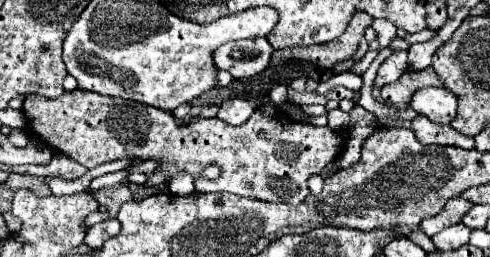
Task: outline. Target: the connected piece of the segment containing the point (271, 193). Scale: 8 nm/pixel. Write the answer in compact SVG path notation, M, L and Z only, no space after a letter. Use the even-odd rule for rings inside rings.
M72 90L64 92L56 100L48 100L44 96L26 96L22 112L30 120L32 130L48 142L52 148L58 148L78 164L86 168L96 168L98 164L120 160L120 158L132 158L136 162L142 160L152 160L160 158L162 168L168 170L168 176L172 178L176 172L188 172L196 178L194 188L196 192L230 192L236 196L248 196L256 200L266 200L266 202L284 202L298 206L302 204L308 194L308 178L314 174L322 174L322 170L334 162L346 148L350 134L348 132L336 132L328 126L306 126L300 122L294 122L284 110L278 110L274 106L260 108L252 114L252 118L242 124L242 126L228 126L218 118L202 118L188 124L178 122L170 112L162 112L160 108L150 108L146 104L138 104L132 100L122 100L122 98L110 98L102 96L96 92L88 90ZM216 164L220 168L218 180L202 180L200 172Z

